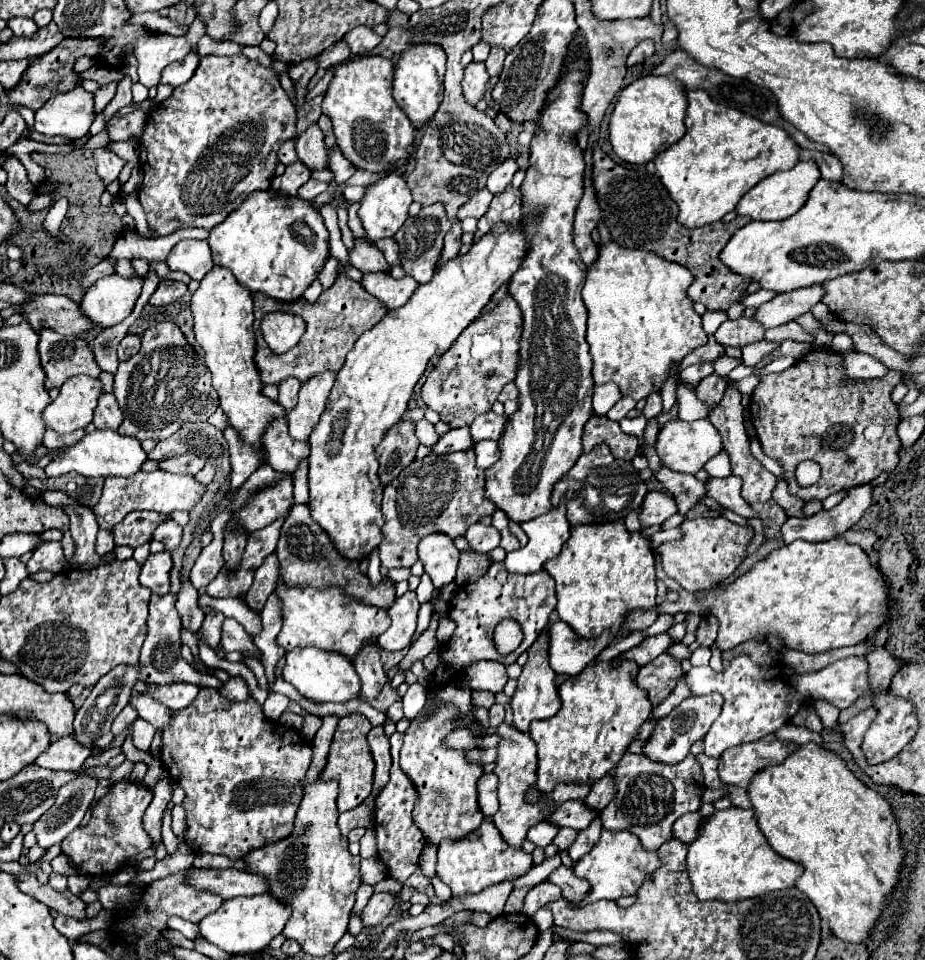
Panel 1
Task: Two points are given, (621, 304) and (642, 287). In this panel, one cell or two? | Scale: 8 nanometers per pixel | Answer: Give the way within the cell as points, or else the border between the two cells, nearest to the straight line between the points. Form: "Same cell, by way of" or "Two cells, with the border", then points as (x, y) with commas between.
Same cell, by way of (632, 296)

